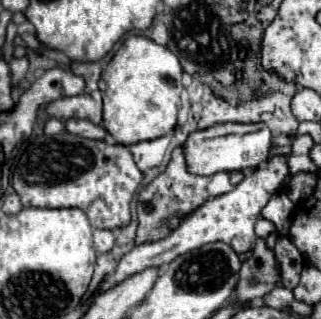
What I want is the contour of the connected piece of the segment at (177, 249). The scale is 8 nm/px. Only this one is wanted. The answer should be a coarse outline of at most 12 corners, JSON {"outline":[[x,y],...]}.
{"outline":[[273,156],[169,236],[135,246],[99,292],[207,242],[253,250],[253,226],[287,176]]}

